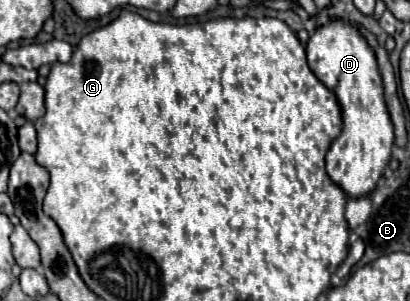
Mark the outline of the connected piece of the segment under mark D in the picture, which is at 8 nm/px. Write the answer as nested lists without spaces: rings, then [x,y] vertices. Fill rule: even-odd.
[[[331,19],[327,25],[321,25],[315,29],[315,33],[307,41],[307,61],[315,77],[331,91],[335,91],[341,111],[343,111],[343,131],[341,135],[331,143],[325,163],[327,163],[327,175],[349,195],[349,197],[361,197],[369,195],[379,177],[383,175],[391,149],[393,149],[393,123],[389,119],[385,99],[383,99],[383,83],[381,83],[381,73],[377,67],[377,57],[363,33],[353,27],[345,19]]]

